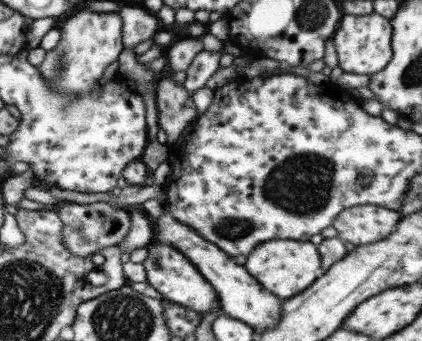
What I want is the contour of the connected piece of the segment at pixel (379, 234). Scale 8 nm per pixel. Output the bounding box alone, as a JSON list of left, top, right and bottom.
[332,204,401,246]

